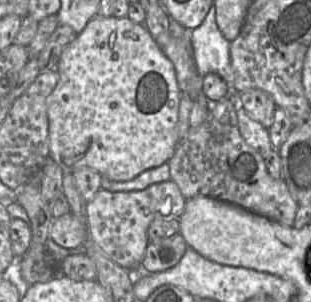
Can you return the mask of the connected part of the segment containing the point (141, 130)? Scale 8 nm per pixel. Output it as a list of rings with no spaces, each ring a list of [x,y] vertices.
[[[95,16],[88,22],[86,27],[64,47],[56,69],[59,74],[59,79],[55,88],[47,98],[49,157],[61,167],[63,174],[73,173],[81,167],[88,167],[97,171],[101,176],[107,176],[112,181],[129,181],[140,173],[158,167],[170,160],[177,146],[180,90],[172,62],[164,55],[160,46],[153,39],[144,24],[134,23],[128,17]]]

